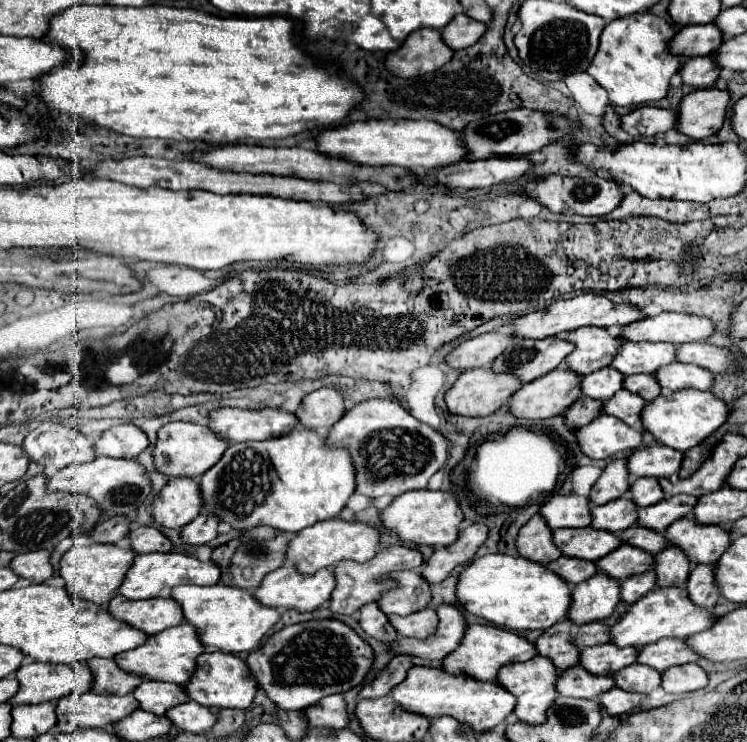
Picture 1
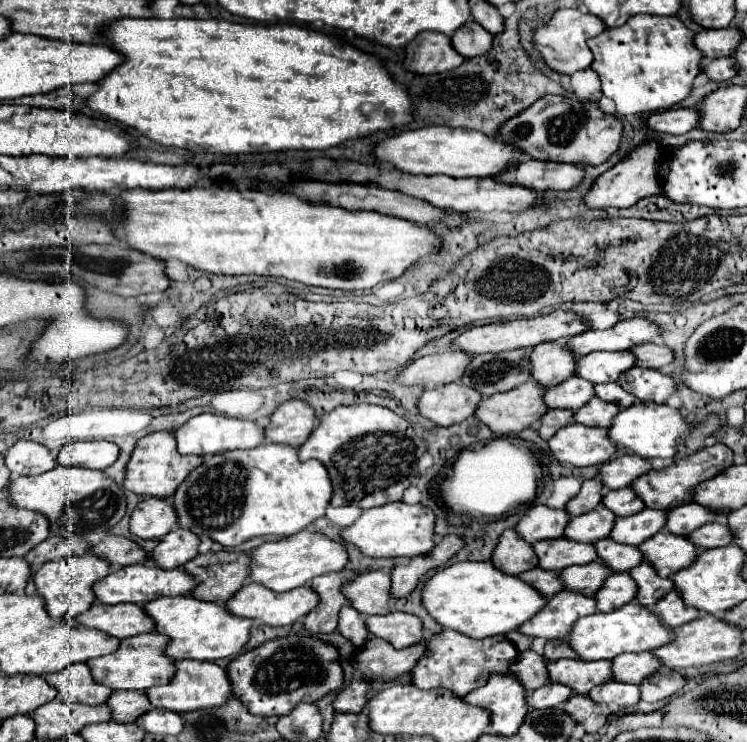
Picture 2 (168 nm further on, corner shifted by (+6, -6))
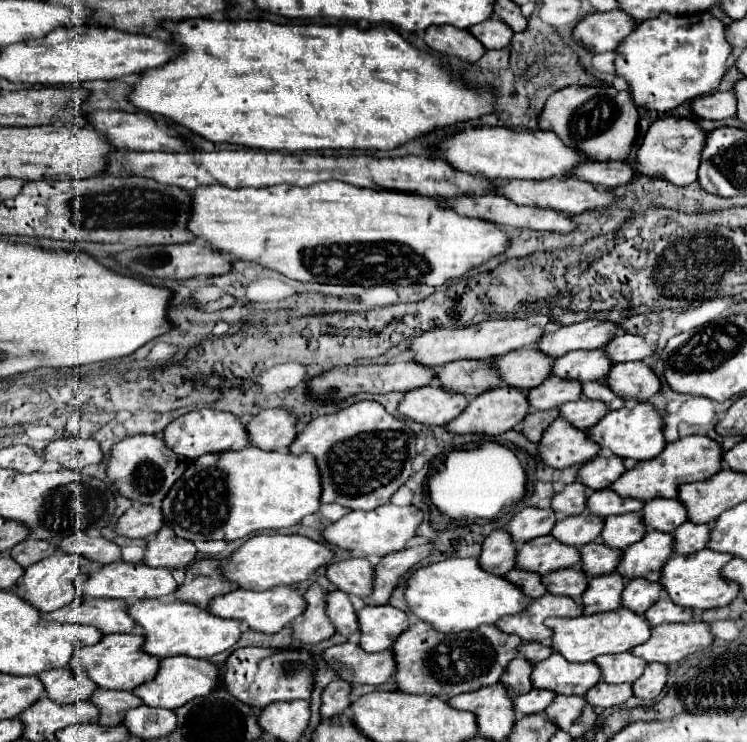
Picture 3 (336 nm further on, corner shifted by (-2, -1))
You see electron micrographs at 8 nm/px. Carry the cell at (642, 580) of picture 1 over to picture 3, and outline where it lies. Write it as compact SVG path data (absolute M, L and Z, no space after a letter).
M618 572L592 578L588 590L582 594L584 614L618 610L622 606L622 592L624 592L624 578Z

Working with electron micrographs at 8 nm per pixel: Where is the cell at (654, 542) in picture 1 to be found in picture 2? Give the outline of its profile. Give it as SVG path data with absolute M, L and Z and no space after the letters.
M600 539L596 545L596 553L598 553L598 559L610 567L612 571L630 571L632 567L640 565L642 563L642 553L638 551L638 547L632 547L632 545L620 545L612 539Z

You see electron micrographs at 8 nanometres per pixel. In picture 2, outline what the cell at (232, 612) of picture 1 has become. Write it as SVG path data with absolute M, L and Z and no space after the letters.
M158 597L154 601L148 601L144 605L144 613L154 621L156 625L156 633L166 635L168 643L164 653L170 659L198 659L198 661L214 661L220 657L234 657L242 651L242 647L246 645L246 641L250 639L250 627L252 627L252 619L244 619L244 617L234 617L226 611L224 605L220 603L204 603L198 601L194 597Z

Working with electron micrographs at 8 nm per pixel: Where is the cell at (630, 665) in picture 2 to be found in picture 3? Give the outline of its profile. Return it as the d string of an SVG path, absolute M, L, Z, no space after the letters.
M606 654L604 658L596 658L596 664L602 668L602 680L610 684L634 682L644 674L646 662L644 658L628 654Z

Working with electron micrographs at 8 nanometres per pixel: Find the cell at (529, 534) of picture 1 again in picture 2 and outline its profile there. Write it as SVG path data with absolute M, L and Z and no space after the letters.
M506 529L500 535L490 561L492 565L506 571L506 575L520 575L528 569L534 569L538 563L532 545L522 541L514 529Z

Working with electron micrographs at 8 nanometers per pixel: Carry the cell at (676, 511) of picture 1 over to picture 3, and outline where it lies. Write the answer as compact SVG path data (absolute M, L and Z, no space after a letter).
M638 512L618 514L612 518L606 518L604 530L602 530L602 542L608 544L610 548L626 550L634 542L642 540L646 532L648 532L648 528Z

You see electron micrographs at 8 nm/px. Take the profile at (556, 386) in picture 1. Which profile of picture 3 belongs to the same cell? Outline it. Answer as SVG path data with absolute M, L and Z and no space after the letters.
M500 386L496 390L488 390L480 396L476 396L468 404L464 414L460 414L452 422L448 422L446 428L448 428L448 432L454 432L454 434L498 436L498 434L504 434L504 432L516 428L518 424L522 424L526 416L528 416L528 394L526 394L526 390L516 390L512 386Z

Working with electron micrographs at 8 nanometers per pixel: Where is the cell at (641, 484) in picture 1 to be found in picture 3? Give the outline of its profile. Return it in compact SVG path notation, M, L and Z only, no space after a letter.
M594 490L588 496L588 508L594 514L600 514L602 518L612 514L628 514L628 512L642 512L644 502L638 498L622 498L614 490Z

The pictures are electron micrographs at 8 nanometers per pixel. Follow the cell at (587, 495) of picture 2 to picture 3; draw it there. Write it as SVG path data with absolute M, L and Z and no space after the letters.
M580 482L568 484L562 492L558 492L552 498L552 508L560 516L572 516L572 514L588 512L588 488Z

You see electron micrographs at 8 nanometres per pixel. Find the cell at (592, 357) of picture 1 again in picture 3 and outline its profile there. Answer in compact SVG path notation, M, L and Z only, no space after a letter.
M532 346L496 358L496 368L500 368L500 376L508 386L530 390L552 376L554 360L536 346Z

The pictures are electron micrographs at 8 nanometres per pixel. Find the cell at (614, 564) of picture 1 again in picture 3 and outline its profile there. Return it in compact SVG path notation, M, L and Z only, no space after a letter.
M574 566L574 568L554 570L552 574L542 576L542 582L548 586L548 592L552 594L570 596L570 598L580 600L582 594L588 590L590 576L584 570L580 570L580 566Z

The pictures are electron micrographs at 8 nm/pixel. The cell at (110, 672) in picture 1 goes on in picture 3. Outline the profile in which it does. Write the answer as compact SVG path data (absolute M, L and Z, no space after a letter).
M56 668L46 670L44 674L38 674L42 680L48 698L60 702L60 704L72 704L80 700L88 700L92 692L98 688L84 672L76 672L72 668Z

